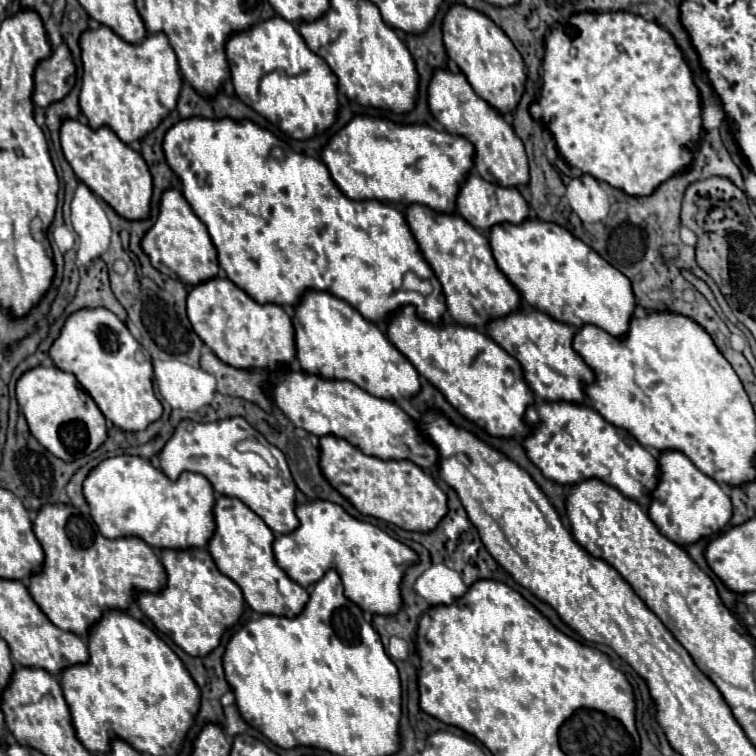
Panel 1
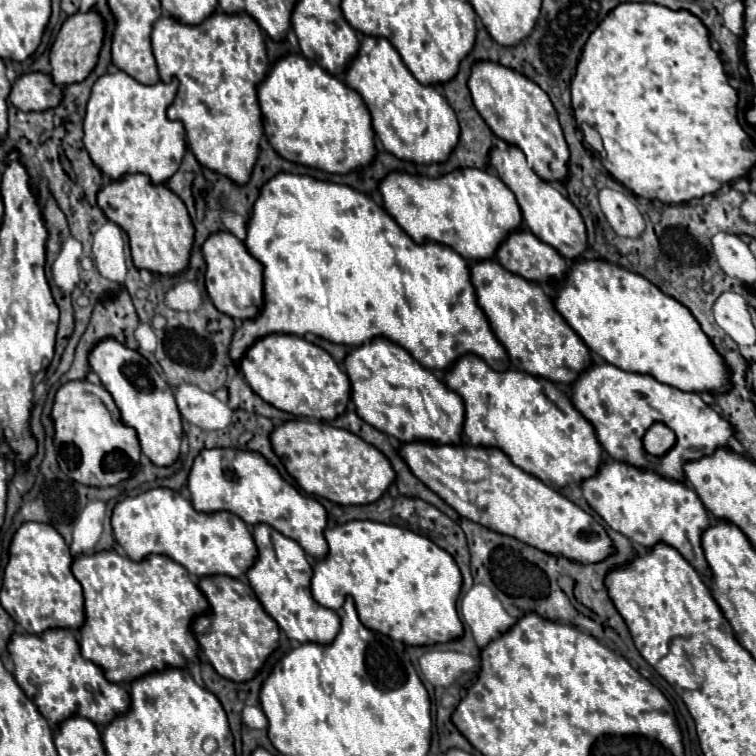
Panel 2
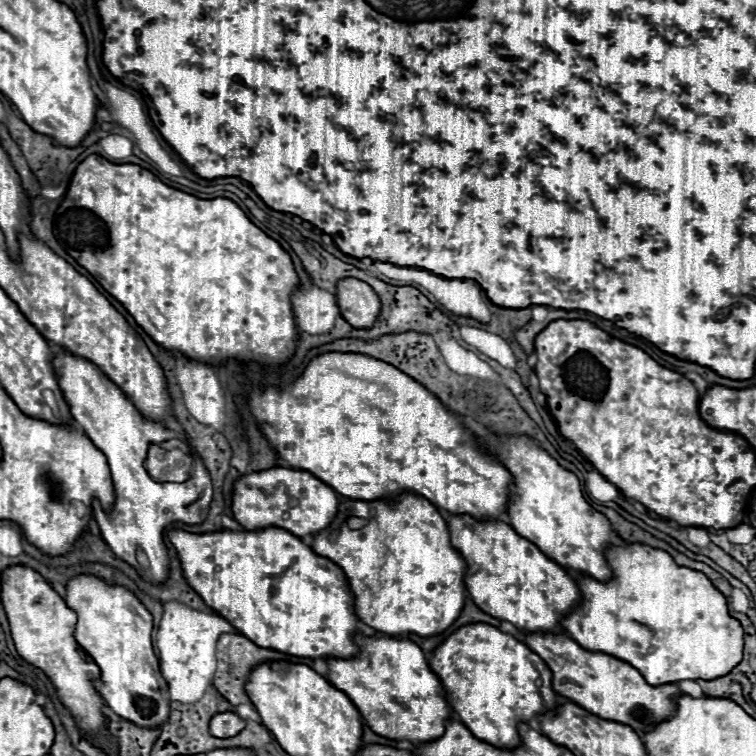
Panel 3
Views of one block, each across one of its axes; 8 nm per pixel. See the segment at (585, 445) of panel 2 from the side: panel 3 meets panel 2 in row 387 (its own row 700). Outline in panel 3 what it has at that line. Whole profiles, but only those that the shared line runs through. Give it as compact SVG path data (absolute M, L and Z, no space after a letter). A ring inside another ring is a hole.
M484 622L452 632L432 652L430 670L440 678L446 700L464 726L498 748L516 748L520 744L516 726L558 706L546 662L514 636Z

